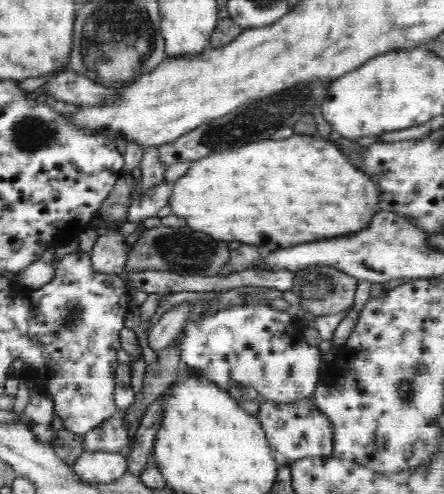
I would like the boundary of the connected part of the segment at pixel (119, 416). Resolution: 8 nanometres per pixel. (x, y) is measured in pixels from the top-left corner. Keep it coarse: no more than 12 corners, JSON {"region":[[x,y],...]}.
{"region":[[124,414],[86,432],[85,452],[122,453],[130,444]]}

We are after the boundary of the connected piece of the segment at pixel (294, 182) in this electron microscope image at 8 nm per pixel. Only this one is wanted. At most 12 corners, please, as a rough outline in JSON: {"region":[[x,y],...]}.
{"region":[[333,138],[192,161],[168,204],[262,257],[364,230],[381,191]]}

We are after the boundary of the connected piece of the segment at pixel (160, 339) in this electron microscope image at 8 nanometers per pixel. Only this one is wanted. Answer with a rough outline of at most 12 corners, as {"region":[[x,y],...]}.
{"region":[[185,302],[166,311],[148,332],[157,354],[177,340],[191,315]]}

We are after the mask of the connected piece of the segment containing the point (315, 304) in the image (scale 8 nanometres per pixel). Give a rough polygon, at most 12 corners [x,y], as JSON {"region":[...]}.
{"region":[[330,265],[295,272],[304,310],[328,316],[353,306],[356,277]]}

